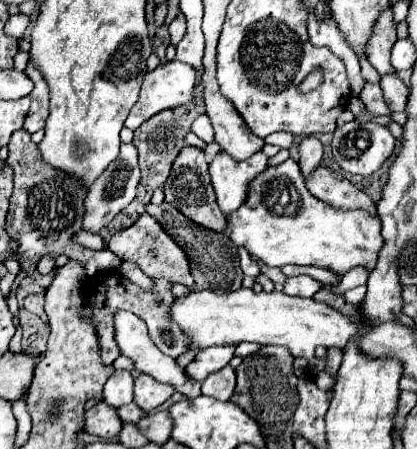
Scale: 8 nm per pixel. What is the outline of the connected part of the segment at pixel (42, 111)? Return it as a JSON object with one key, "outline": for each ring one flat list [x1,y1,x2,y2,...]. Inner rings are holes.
{"outline":[[28,67,26,75,32,79,34,83,34,91,32,91,32,105,30,105,30,113,26,117,24,129,28,133,36,133,40,129,44,129,46,119,49,115,49,89,44,78,32,67]]}

